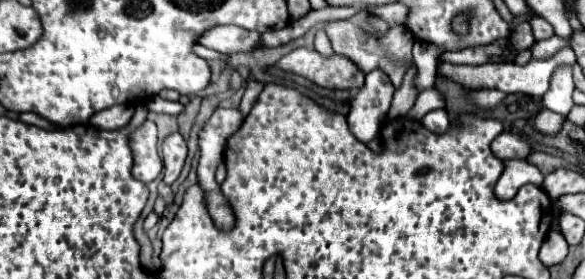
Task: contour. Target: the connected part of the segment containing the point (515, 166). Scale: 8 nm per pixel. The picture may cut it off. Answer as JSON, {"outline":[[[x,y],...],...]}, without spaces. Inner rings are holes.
{"outline":[[[523,159],[505,161],[505,171],[499,177],[499,181],[495,183],[495,197],[501,201],[513,199],[515,193],[519,191],[519,187],[523,187],[527,183],[541,187],[543,173],[535,165],[531,165],[529,161],[523,161]]]}

